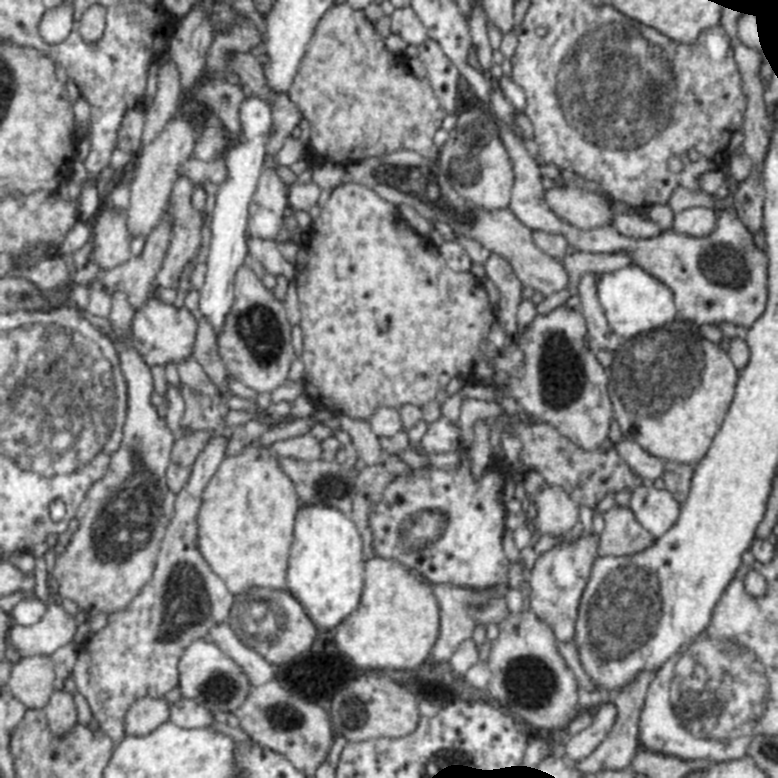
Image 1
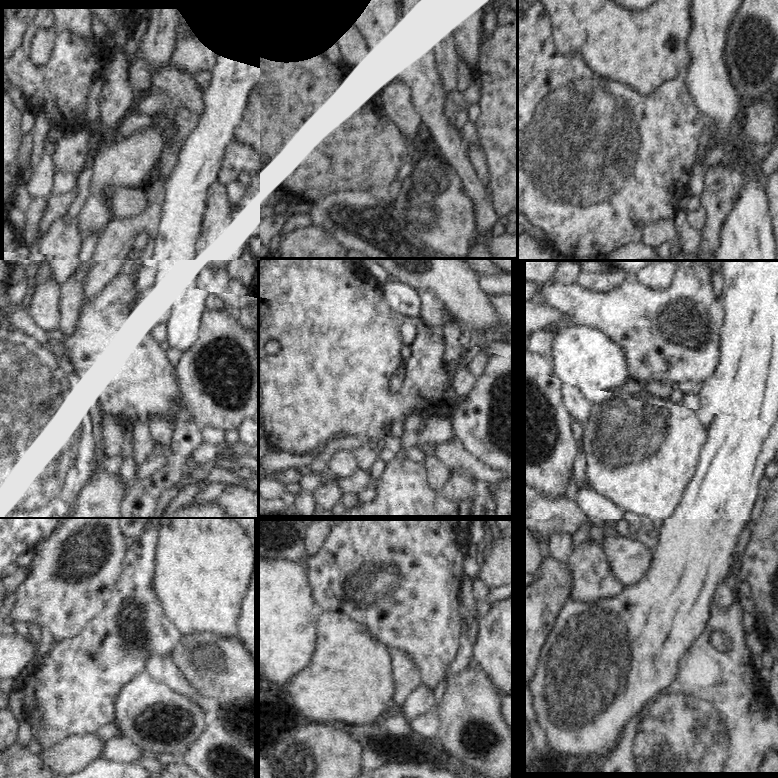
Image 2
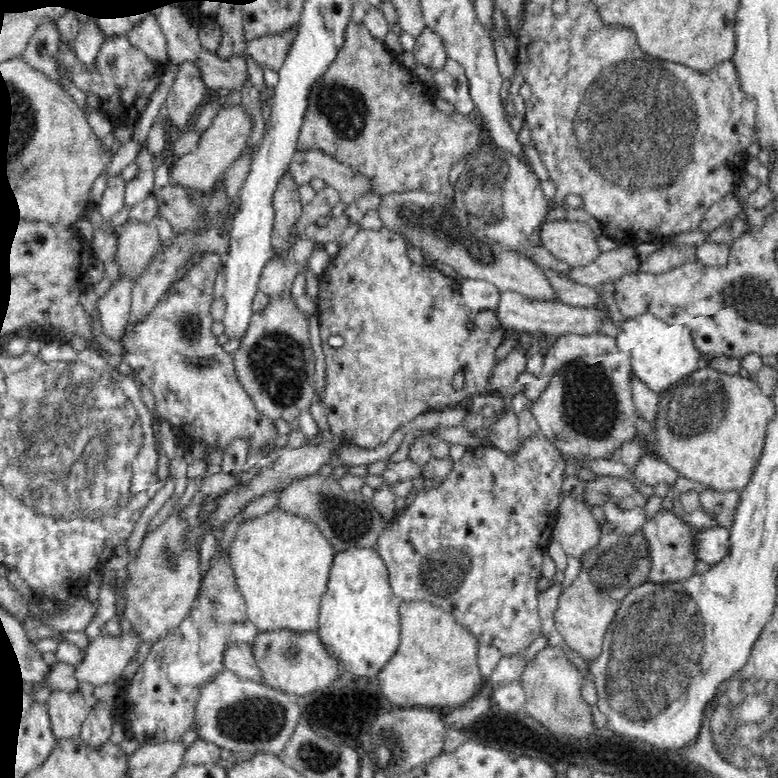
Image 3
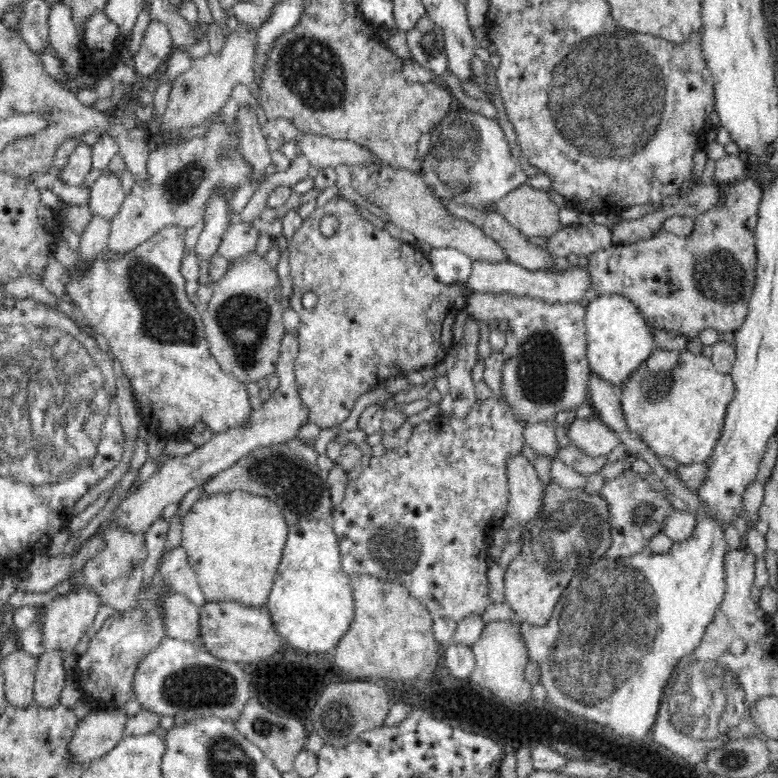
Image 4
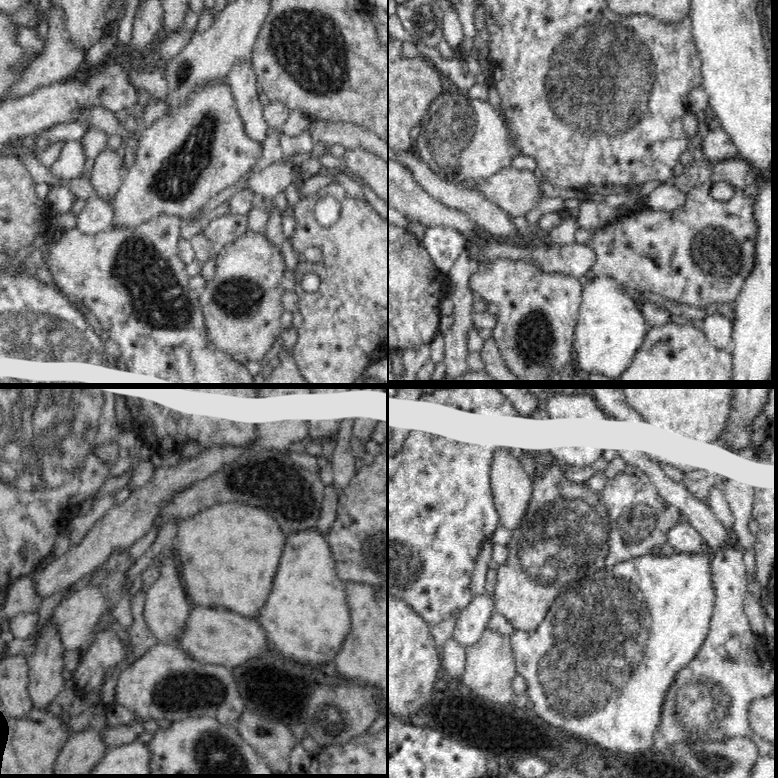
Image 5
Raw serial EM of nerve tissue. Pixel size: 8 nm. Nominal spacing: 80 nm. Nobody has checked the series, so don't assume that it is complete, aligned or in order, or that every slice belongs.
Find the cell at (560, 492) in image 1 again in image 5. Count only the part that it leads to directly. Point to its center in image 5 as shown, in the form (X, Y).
(512, 489)

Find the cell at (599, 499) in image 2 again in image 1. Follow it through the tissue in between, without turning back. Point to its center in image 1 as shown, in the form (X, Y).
(648, 466)

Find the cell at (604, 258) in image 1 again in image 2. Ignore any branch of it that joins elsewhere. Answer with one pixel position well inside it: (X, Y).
(530, 316)

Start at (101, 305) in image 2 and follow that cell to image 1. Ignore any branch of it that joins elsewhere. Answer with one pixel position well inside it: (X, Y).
(161, 335)

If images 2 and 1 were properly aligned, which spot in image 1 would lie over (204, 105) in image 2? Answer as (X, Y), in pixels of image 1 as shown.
(254, 70)

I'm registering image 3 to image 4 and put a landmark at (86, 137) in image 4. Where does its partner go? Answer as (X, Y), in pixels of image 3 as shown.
(116, 172)

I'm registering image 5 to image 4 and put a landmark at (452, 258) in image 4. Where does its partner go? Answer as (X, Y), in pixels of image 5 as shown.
(445, 241)

